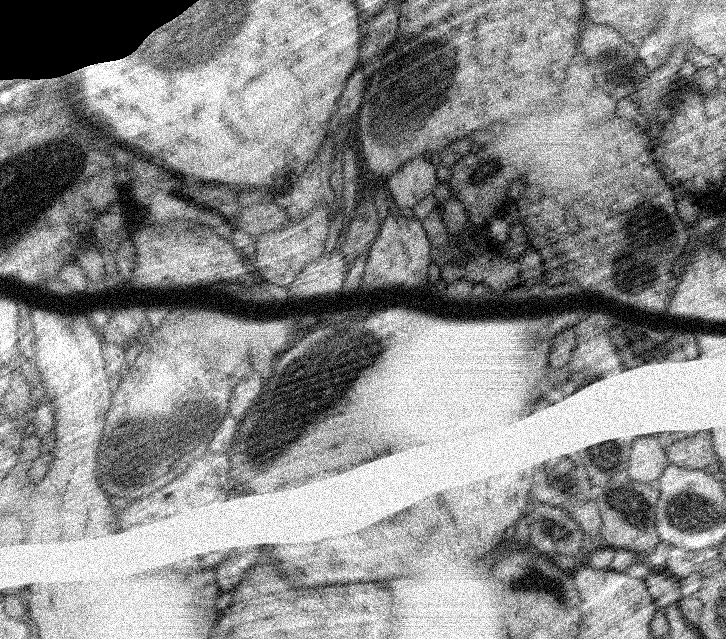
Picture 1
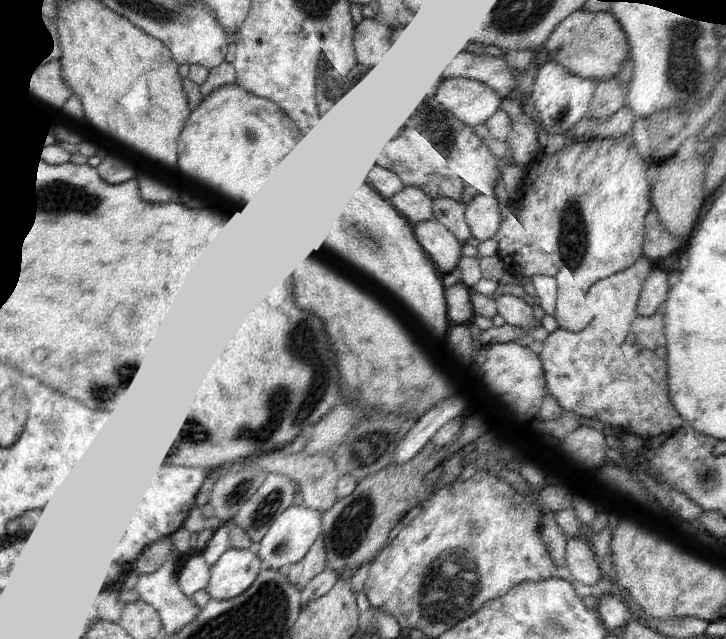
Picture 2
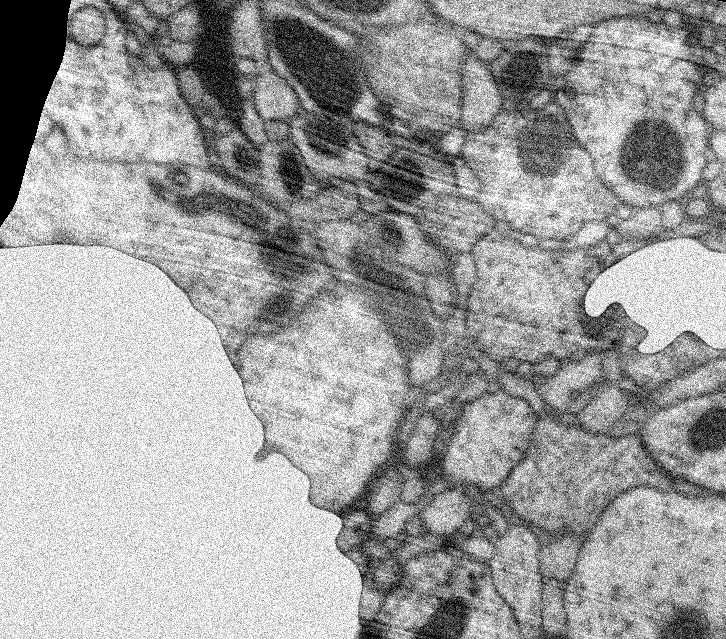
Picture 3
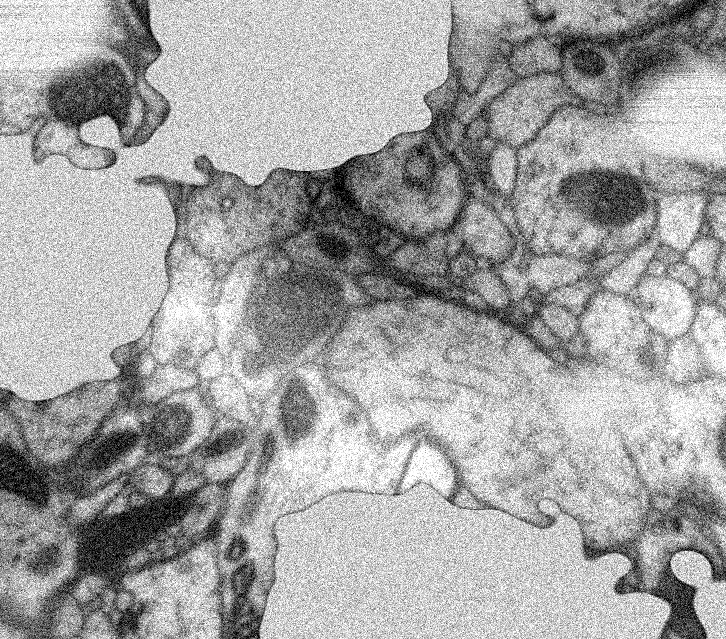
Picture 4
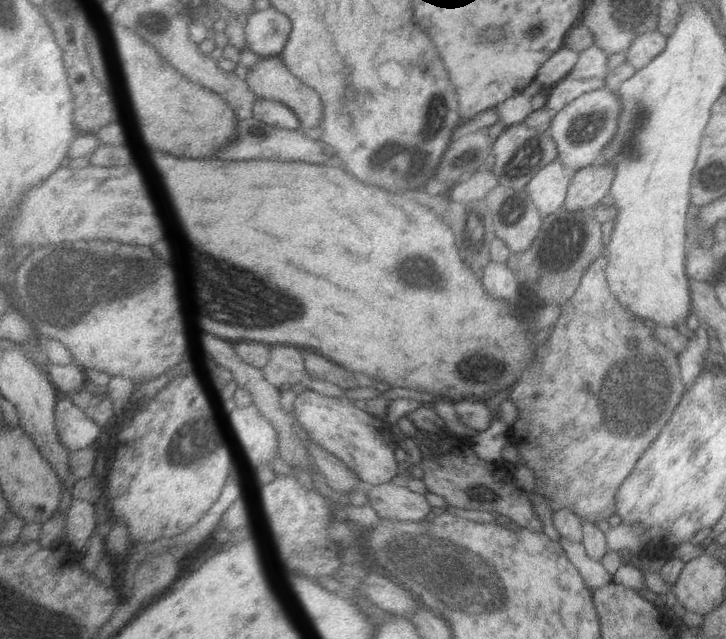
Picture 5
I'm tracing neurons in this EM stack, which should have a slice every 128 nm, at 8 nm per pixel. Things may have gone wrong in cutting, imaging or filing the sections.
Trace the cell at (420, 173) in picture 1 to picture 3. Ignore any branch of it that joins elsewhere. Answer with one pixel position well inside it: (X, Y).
(609, 405)

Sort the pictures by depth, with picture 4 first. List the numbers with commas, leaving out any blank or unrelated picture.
4, 3, 2, 5, 1

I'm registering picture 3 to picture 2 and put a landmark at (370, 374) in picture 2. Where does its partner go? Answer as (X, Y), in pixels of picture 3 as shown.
(334, 300)

